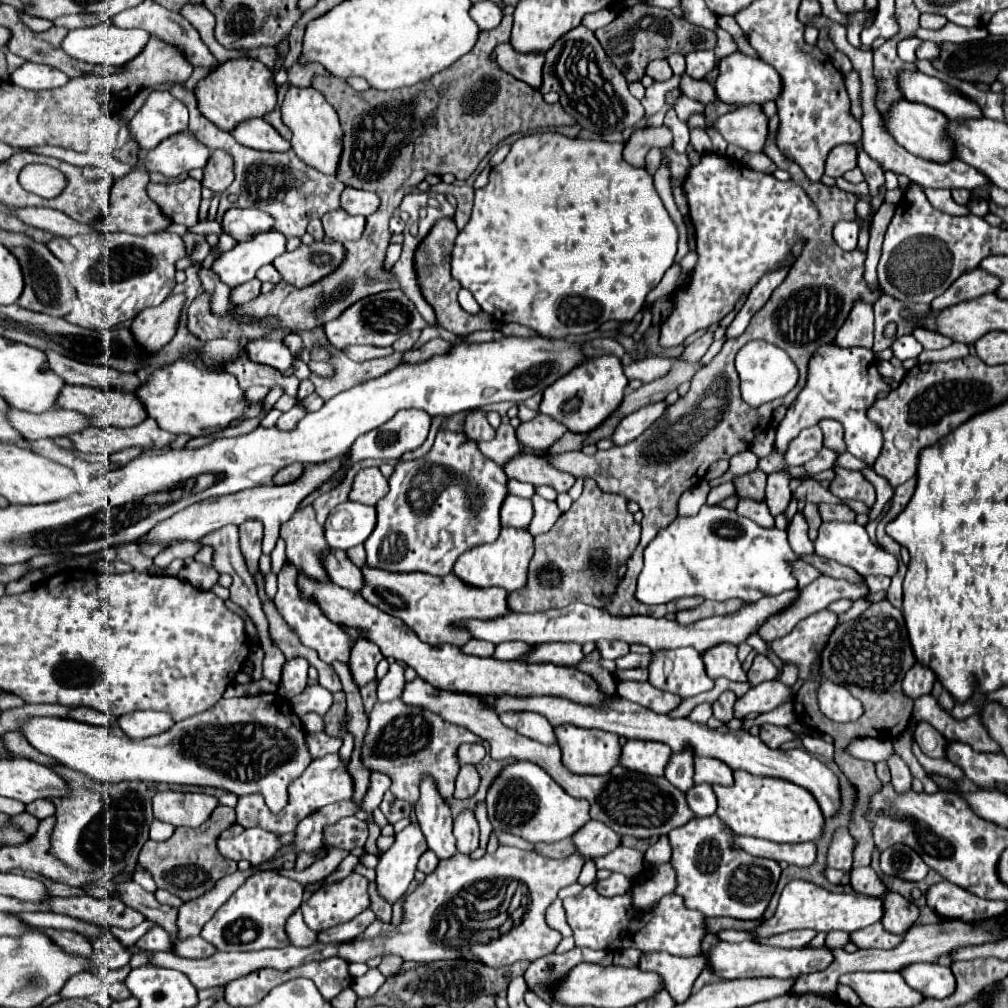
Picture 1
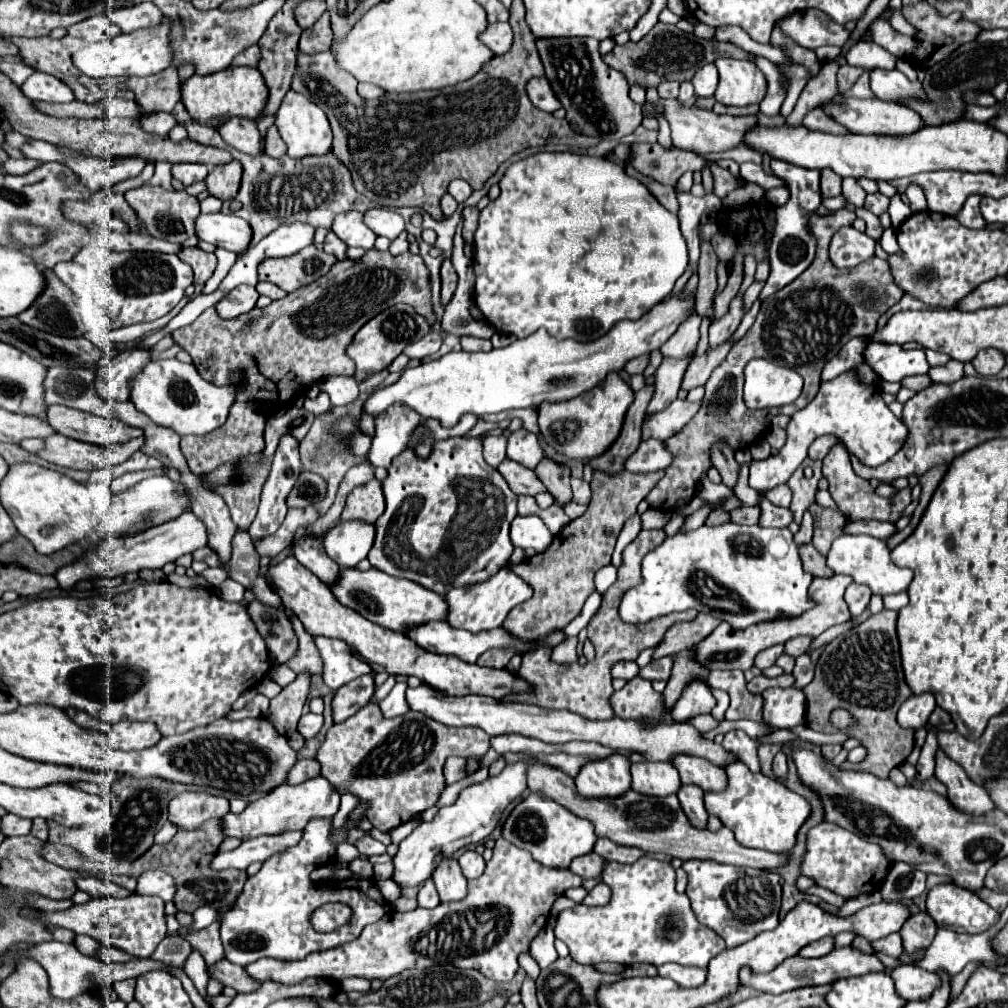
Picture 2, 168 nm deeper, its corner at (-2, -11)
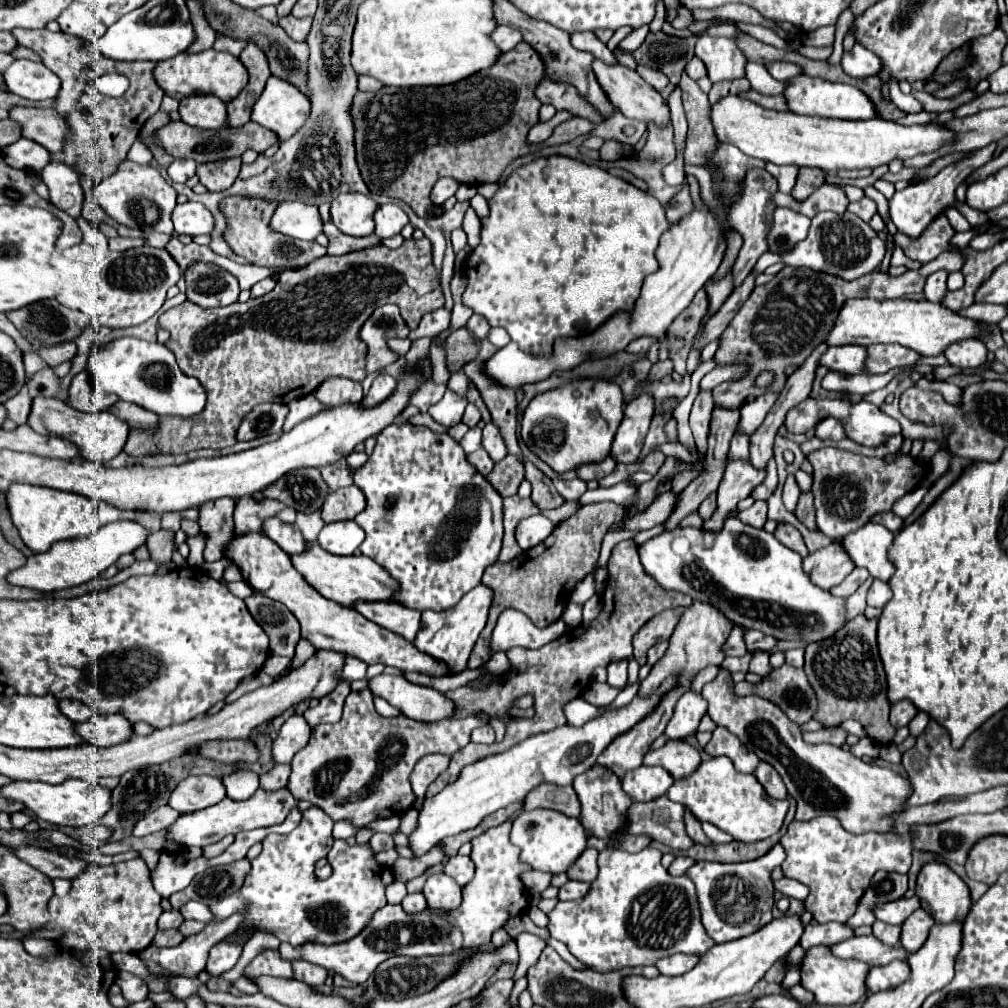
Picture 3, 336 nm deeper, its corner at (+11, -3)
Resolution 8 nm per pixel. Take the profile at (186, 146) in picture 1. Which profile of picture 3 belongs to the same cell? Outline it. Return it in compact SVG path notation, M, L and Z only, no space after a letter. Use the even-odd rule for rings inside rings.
M174 160L168 166L168 176L172 178L172 182L186 182L194 174L196 174L196 162L192 160Z

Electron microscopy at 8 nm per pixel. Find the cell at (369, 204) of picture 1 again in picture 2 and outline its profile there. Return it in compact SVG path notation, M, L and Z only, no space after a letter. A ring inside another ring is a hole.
M371 208L371 210L365 210L363 222L377 236L385 236L389 240L395 240L405 230L403 218L395 210L391 210L391 208Z

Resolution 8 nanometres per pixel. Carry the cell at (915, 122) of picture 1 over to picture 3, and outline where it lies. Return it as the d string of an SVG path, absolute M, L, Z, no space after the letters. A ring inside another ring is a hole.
M798 74L788 78L788 90L784 90L784 98L790 112L804 116L822 116L822 118L842 118L842 120L868 120L876 118L874 106L866 94L860 94L858 88L848 84L828 82L824 78L812 78L806 74Z

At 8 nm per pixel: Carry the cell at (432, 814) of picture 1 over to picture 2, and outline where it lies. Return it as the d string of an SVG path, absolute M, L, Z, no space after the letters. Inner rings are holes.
M437 854L433 870L433 880L439 892L441 902L451 902L451 900L461 900L467 894L467 878L461 874L461 866L455 858L447 858L443 854Z

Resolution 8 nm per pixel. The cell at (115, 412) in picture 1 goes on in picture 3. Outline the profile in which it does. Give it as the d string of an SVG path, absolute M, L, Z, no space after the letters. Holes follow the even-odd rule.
M42 396L32 400L28 426L38 434L50 434L50 436L60 436L70 440L84 458L96 464L106 464L114 456L118 456L126 444L128 430L130 430L126 422L120 422L120 418L116 418L110 412L100 412L100 414L78 412L58 398L42 398Z

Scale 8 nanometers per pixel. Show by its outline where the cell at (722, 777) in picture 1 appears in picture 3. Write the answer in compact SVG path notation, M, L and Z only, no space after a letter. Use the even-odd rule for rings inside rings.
M668 740L662 748L650 750L644 756L644 766L662 766L674 780L690 776L700 766L700 754L684 740Z

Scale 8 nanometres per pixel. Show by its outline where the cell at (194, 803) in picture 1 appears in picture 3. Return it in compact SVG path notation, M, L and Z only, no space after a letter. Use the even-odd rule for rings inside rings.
M188 776L178 784L178 788L170 796L170 806L184 812L202 810L208 806L214 806L226 796L226 788L220 778L216 776Z

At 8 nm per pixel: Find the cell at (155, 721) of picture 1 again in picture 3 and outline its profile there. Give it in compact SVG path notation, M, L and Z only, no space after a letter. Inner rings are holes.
M94 714L90 720L74 724L74 728L84 742L96 748L114 746L134 736L132 724L122 714Z

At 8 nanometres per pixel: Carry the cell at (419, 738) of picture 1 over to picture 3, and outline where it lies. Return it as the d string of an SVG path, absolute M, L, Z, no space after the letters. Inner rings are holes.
M368 688L360 692L350 692L344 704L342 720L336 724L320 724L312 728L310 742L292 760L292 774L288 780L288 790L296 800L308 800L310 804L322 808L334 822L350 820L356 828L364 828L378 818L388 818L412 808L416 796L410 786L410 772L414 764L428 754L448 754L452 756L470 742L472 728L486 725L480 718L470 716L462 720L440 720L440 722L416 722L406 716L384 718L374 708L374 698Z

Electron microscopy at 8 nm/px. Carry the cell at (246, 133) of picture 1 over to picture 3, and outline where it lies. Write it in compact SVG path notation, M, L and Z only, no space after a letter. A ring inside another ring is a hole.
M196 94L196 96L182 98L178 112L182 116L182 122L204 130L216 130L228 124L226 104L212 94L210 96Z

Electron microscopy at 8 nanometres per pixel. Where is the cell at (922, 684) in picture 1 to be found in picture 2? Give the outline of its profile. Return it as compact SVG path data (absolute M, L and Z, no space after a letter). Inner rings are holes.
M911 694L899 708L897 720L903 728L921 728L927 724L935 708L933 694Z

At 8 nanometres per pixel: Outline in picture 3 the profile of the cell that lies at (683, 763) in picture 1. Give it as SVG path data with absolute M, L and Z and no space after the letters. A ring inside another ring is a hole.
M686 810L684 822L686 822L686 832L688 832L688 836L690 836L696 844L712 846L712 840L710 840L710 838L706 838L706 834L704 834L704 832L702 832L702 828L700 828L700 822L690 814L690 810Z

